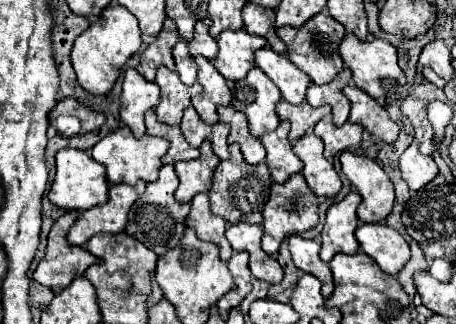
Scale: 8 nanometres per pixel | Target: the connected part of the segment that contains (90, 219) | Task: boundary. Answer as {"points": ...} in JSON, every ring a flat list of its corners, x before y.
{"points":[[138,180,134,186,116,184,110,186,108,202,86,210,70,228,68,242,74,246,86,246,94,234,120,234,126,228,128,212,138,196,144,192,146,182]]}

